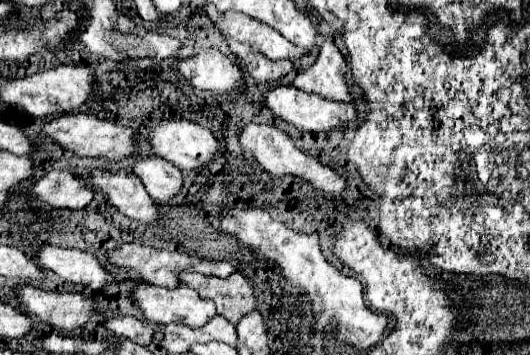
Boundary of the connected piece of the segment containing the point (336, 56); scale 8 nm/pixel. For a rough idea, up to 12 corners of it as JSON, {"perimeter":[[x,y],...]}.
{"perimeter":[[331,41],[293,85],[351,103],[345,57]]}

